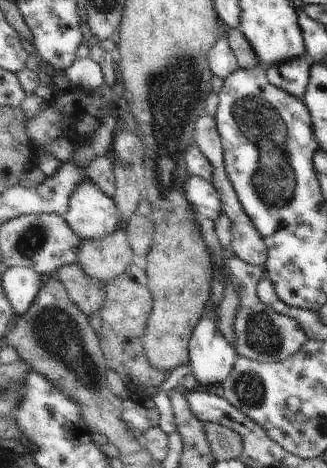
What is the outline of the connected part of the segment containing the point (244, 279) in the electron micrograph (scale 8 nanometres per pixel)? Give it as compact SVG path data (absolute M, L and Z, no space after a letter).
M230 256L225 261L227 277L236 290L239 306L237 307L233 328L236 334L234 349L238 356L244 356L262 363L279 362L294 355L307 339L304 328L289 315L277 314L271 307L264 305L256 293L260 278L266 273L265 265L246 263L238 256Z

